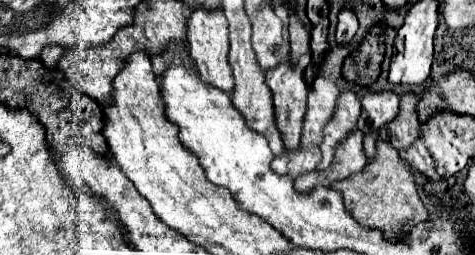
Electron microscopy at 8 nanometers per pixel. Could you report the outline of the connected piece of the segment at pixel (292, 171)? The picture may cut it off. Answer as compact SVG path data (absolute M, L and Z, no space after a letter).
M297 148L297 150L284 150L273 159L271 168L278 174L287 174L295 178L297 174L315 170L321 162L319 148Z

